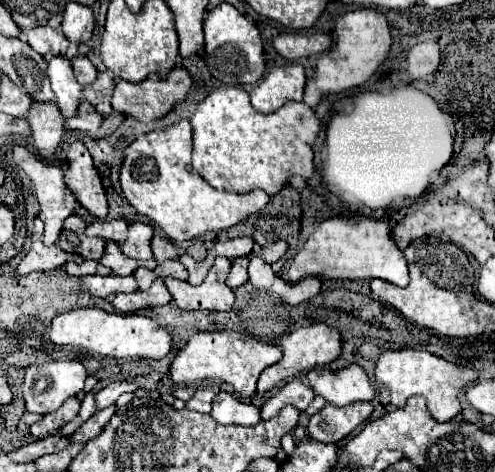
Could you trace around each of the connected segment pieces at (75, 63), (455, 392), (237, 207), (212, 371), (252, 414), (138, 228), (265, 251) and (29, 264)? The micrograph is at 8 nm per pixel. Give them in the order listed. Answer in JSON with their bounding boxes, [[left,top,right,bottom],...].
[[70,57,98,85],[376,351,478,423],[120,119,270,241],[170,331,282,397],[212,391,262,427],[122,223,154,259],[252,241,288,263],[16,219,84,273]]

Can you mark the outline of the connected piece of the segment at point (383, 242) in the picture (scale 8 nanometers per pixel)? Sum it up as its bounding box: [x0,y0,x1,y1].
[288,217,408,287]

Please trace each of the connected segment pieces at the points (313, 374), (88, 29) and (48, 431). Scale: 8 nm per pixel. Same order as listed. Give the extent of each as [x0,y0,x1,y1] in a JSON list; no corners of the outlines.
[[306,365,378,405],[62,3,94,43],[30,397,80,437]]

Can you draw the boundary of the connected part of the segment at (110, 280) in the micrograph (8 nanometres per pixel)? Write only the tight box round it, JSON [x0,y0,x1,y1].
[80,275,138,299]

